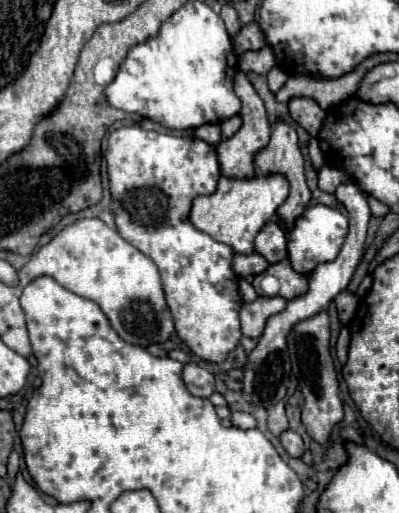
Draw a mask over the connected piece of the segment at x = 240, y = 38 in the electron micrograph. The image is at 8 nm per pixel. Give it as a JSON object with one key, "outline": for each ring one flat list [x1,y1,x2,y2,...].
{"outline":[[257,22,245,24,237,36,233,36,233,48,237,52,237,56,243,56,249,50,261,50,267,46,267,40,263,38,263,32,259,30]]}

